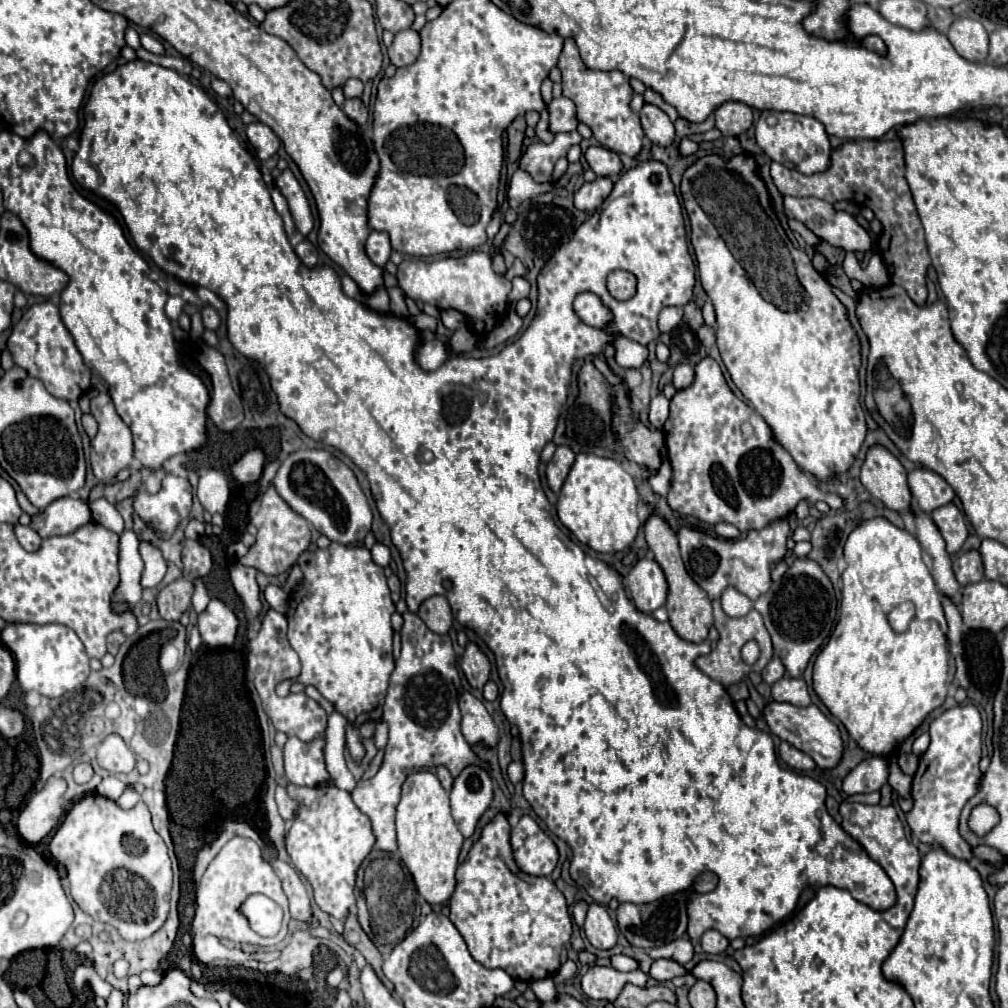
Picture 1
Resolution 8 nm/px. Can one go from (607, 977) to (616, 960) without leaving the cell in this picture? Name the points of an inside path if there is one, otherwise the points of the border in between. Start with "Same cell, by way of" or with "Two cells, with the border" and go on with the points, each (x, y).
Two cells, with the border (612, 967), (614, 968), (614, 970), (618, 970), (618, 972), (624, 973), (633, 972), (633, 970), (639, 969)

